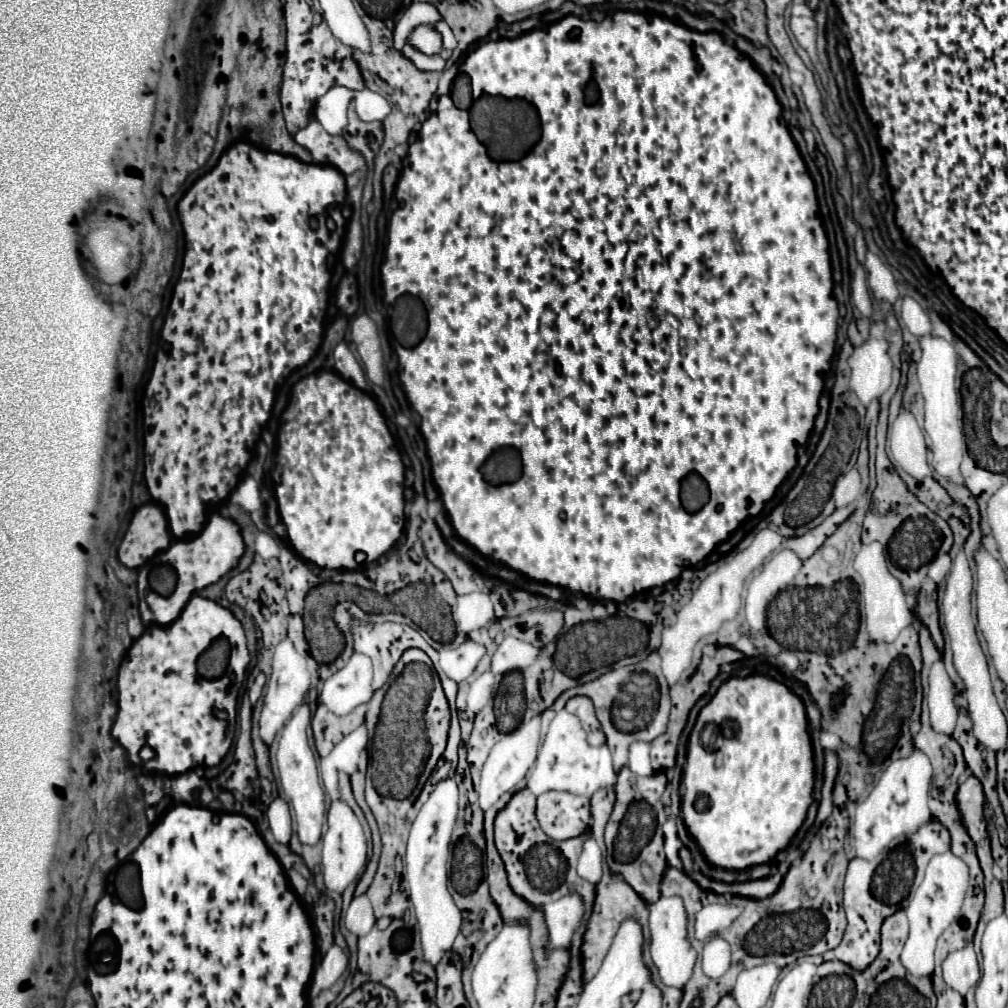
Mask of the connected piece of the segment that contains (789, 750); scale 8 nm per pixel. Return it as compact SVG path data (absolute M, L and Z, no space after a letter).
M761 674L729 678L699 712L689 736L681 816L713 866L745 870L749 866L767 864L777 852L787 848L795 832L801 828L807 808L813 802L813 776L813 748L801 698L785 684Z

